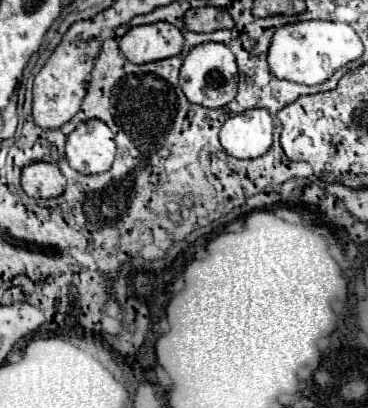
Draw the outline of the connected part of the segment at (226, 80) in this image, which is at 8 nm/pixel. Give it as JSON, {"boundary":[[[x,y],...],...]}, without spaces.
{"boundary":[[[213,41],[193,47],[187,53],[187,57],[183,59],[179,83],[181,83],[181,89],[191,103],[197,103],[197,105],[203,105],[209,109],[221,109],[223,105],[233,101],[237,95],[235,55],[229,51],[227,45],[213,43]]]}

